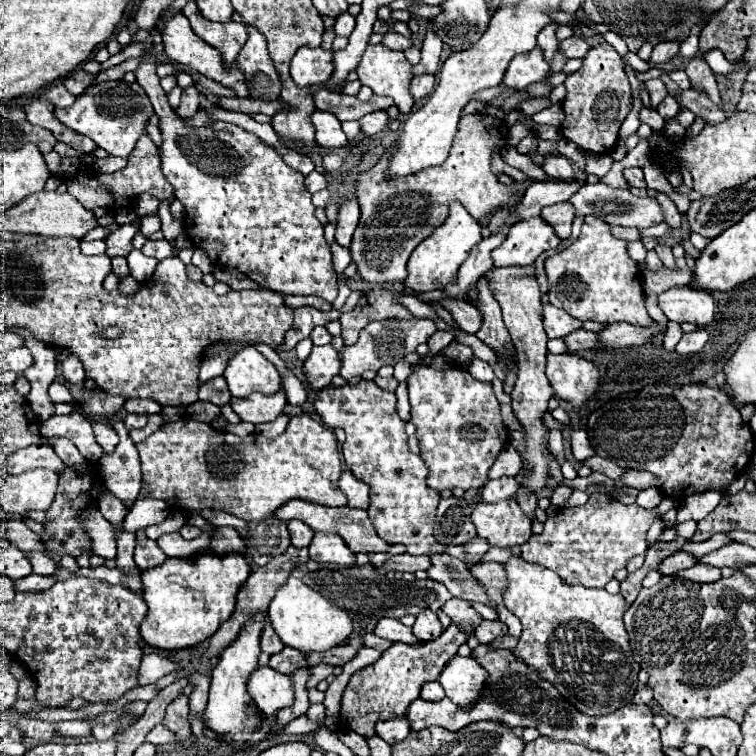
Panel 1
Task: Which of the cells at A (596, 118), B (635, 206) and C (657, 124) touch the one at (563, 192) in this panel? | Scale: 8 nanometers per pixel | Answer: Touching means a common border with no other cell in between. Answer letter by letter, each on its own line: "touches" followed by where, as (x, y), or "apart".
A: apart
B: touches (576, 192)
C: apart

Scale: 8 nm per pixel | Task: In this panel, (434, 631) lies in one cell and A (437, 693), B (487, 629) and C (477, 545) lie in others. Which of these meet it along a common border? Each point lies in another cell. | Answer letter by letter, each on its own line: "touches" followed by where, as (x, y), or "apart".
A: apart
B: apart
C: apart

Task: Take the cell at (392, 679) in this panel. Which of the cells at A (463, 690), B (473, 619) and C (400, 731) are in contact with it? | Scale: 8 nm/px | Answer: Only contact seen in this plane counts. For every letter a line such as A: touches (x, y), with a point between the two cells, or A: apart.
A: touches (445, 666)
B: touches (461, 627)
C: touches (386, 720)

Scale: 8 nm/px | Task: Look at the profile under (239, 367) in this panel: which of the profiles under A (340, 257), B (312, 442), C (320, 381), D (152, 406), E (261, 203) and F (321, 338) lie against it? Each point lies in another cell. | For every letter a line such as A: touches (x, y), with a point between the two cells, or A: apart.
A: apart
B: apart
C: apart
D: apart
E: apart
F: apart

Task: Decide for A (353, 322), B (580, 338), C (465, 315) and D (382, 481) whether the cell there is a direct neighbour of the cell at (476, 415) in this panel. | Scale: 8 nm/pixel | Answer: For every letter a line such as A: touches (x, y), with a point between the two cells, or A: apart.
A: apart
B: apart
C: apart
D: touches (427, 474)

